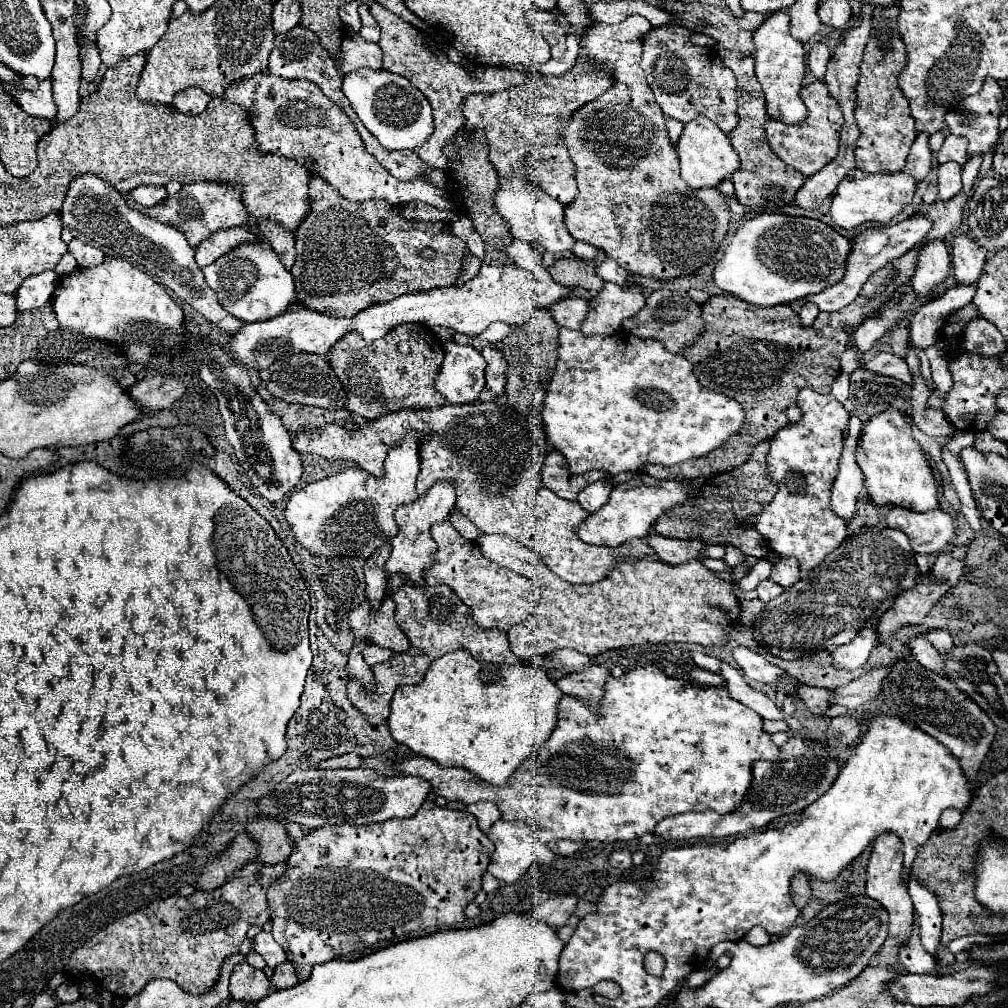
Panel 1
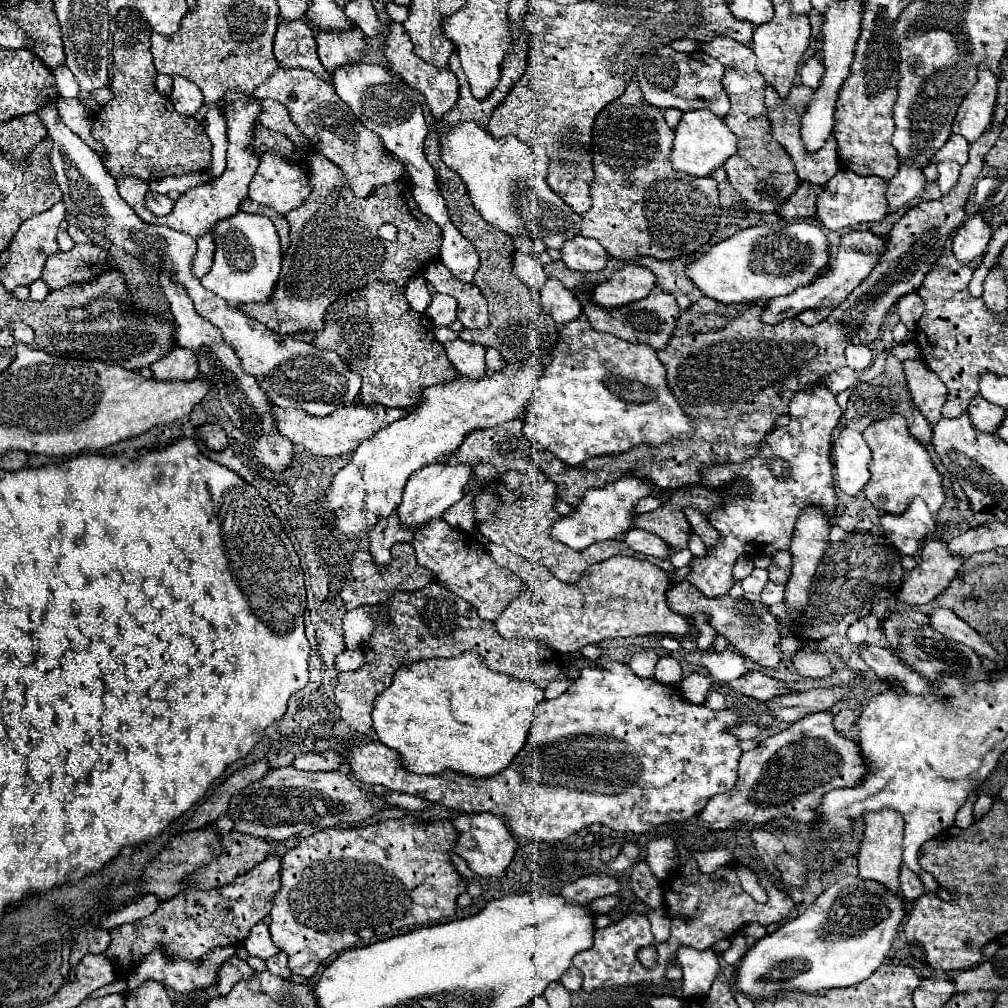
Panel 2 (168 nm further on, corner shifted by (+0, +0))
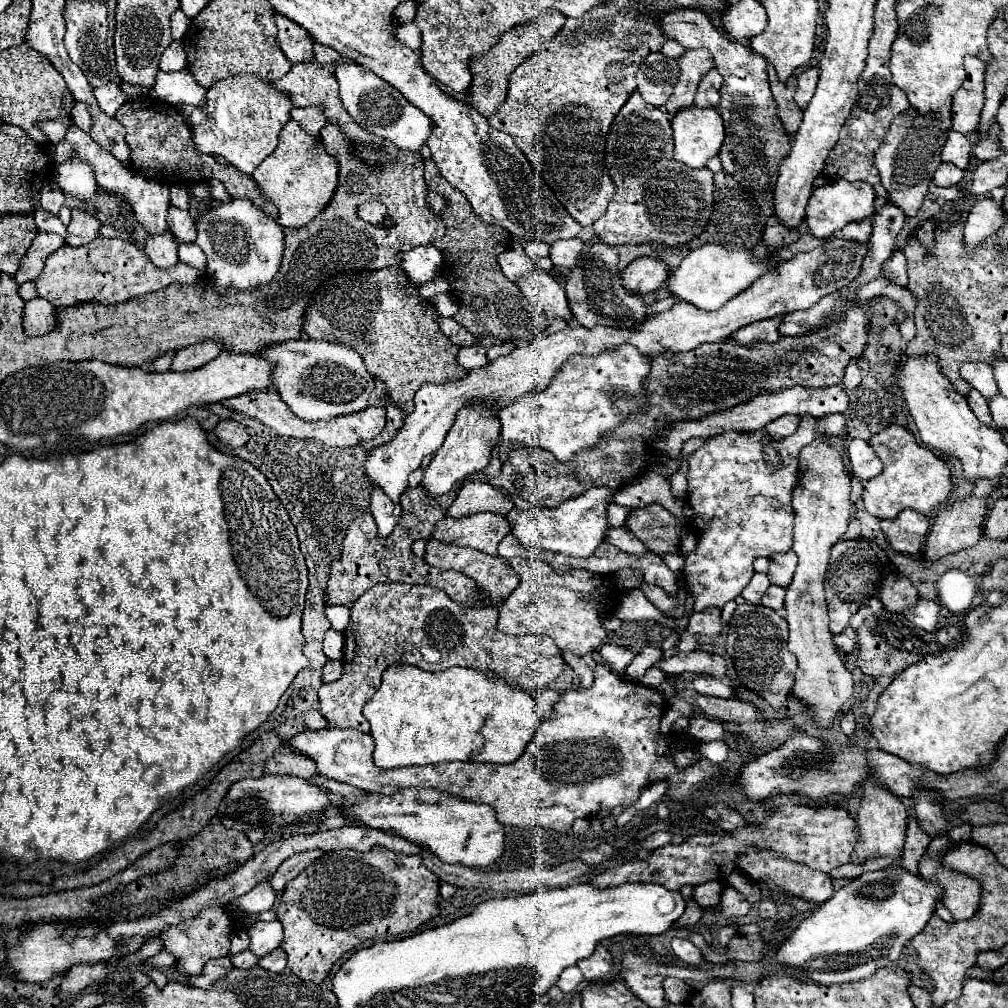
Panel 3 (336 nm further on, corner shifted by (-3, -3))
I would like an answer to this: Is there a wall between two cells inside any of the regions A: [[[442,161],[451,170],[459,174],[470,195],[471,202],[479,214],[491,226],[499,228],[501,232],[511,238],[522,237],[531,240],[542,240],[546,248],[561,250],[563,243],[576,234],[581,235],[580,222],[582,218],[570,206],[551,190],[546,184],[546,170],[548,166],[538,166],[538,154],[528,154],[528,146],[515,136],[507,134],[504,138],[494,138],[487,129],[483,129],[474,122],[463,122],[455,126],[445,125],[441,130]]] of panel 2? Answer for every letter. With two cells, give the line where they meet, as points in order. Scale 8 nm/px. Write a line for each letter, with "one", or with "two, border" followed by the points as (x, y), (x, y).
A: one

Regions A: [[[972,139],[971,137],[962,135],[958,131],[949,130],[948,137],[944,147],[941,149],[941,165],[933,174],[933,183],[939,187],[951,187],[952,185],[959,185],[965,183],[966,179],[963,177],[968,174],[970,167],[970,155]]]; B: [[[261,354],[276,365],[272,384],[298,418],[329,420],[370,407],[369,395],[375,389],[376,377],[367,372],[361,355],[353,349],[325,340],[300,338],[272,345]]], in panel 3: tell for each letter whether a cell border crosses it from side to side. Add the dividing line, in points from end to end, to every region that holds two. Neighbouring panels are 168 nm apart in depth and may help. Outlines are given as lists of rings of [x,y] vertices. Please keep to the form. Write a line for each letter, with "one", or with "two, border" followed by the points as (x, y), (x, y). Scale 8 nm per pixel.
A: two, border (942, 162), (952, 162), (958, 168), (967, 171)
B: one

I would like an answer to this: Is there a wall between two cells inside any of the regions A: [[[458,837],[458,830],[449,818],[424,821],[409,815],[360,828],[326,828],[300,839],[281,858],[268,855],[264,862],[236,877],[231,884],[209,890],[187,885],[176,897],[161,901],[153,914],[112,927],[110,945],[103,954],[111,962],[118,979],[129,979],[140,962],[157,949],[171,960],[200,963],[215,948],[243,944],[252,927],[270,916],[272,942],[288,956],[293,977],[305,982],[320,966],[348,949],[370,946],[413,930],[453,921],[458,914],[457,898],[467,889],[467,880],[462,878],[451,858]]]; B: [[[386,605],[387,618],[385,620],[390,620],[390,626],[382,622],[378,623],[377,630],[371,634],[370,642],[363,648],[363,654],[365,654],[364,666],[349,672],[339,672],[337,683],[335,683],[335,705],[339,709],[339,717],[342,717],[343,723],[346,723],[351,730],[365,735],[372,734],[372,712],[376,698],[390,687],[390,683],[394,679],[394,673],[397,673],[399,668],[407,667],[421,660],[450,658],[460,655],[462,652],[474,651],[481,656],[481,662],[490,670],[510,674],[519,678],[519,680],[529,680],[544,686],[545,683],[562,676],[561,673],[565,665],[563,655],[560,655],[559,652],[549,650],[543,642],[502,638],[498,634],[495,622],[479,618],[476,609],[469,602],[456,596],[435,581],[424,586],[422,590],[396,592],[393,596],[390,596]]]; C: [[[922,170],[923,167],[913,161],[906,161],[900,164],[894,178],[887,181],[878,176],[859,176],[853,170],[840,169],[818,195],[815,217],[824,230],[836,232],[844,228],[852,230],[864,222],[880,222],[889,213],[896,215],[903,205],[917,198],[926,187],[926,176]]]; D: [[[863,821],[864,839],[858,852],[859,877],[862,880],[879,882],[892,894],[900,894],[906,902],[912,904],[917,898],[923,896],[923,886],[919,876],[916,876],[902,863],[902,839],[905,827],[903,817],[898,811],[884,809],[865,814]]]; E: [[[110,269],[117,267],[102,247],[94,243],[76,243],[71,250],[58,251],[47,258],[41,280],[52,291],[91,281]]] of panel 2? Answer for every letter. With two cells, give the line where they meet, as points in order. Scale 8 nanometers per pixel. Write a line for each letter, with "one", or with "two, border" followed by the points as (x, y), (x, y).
A: two, border (281, 858), (279, 888), (269, 898), (271, 904), (269, 915)
B: one
C: two, border (889, 181), (885, 192), (888, 213)
D: two, border (902, 864), (899, 872), (900, 893)
E: one

